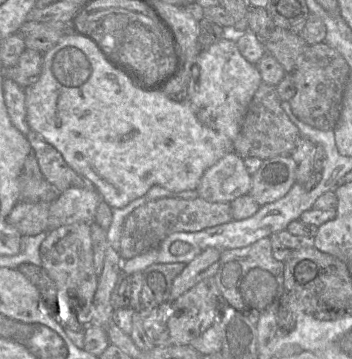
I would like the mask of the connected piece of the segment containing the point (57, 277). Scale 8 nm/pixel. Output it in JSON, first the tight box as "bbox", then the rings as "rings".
{"bbox":[40,223,99,325],"rings":[[[90,223],[64,225],[55,229],[49,229],[47,232],[48,235],[40,246],[41,267],[47,272],[57,287],[58,311],[59,309],[67,310],[69,307],[69,314],[76,313],[80,321],[85,325],[90,325],[92,323],[91,304],[93,302],[99,280],[98,275],[95,273],[93,263]]]}

